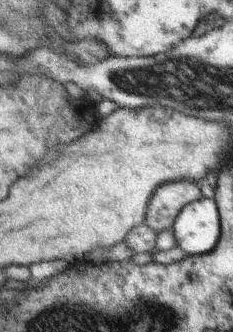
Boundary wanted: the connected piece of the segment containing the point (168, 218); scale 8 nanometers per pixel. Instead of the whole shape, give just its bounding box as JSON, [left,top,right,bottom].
[146,181,201,233]

